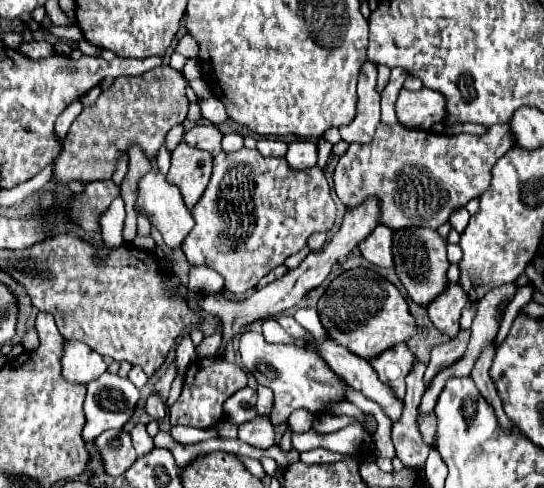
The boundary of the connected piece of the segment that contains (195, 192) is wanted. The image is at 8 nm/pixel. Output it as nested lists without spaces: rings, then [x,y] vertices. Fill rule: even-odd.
[[[179,143],[173,149],[167,179],[181,189],[187,209],[193,209],[201,199],[201,195],[205,193],[211,175],[211,159],[213,159],[211,153],[193,149],[187,143]]]

